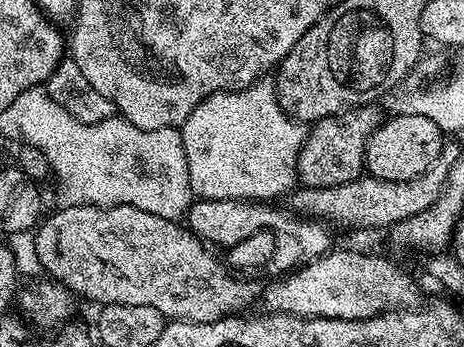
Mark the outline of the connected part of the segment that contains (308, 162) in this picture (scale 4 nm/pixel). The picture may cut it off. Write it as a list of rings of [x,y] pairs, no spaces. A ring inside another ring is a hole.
[[[376,106],[351,107],[337,115],[312,124],[305,143],[297,154],[297,177],[307,187],[334,187],[362,178],[365,171],[365,147],[383,122]]]

